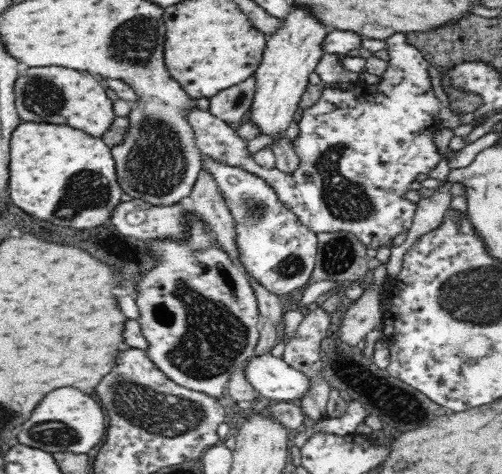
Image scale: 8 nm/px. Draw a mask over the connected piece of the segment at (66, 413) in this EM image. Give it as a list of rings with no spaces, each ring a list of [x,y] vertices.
[[[60,387],[42,399],[17,438],[22,445],[42,449],[52,455],[59,452],[88,455],[104,443],[107,433],[108,421],[99,400],[76,387]]]

